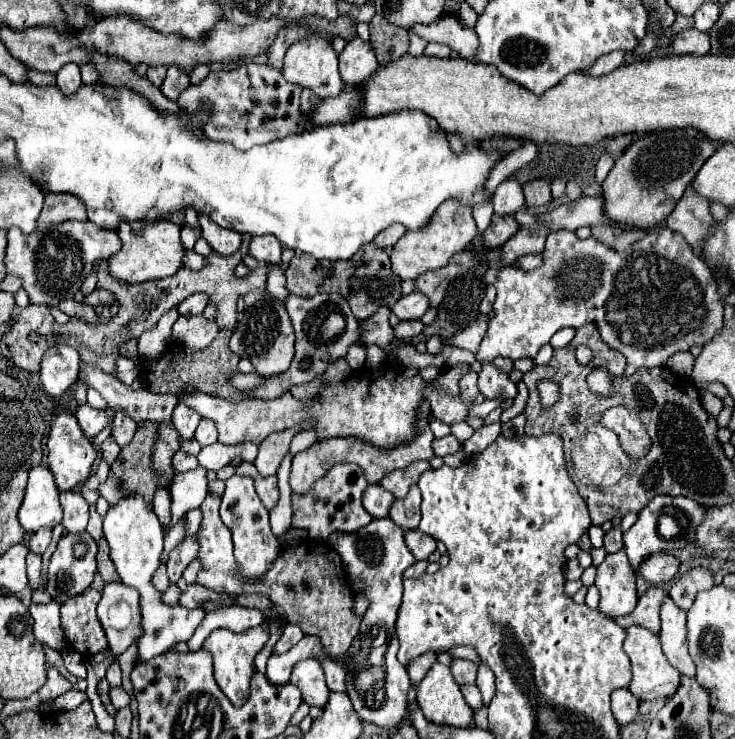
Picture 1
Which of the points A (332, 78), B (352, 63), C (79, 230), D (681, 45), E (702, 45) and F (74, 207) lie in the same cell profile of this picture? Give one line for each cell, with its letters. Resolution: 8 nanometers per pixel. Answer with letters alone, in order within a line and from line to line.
A
B
C
D E
F

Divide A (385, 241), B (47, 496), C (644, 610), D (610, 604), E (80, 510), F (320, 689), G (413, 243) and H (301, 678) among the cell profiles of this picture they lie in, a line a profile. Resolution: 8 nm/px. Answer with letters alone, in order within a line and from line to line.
A
B
C
D
E
F H
G

